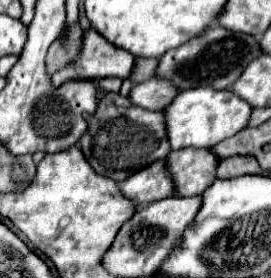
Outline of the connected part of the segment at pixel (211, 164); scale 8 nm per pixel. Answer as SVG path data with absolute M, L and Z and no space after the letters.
M182 148L172 150L166 164L174 176L176 192L180 196L198 196L216 180L220 158L206 148Z

